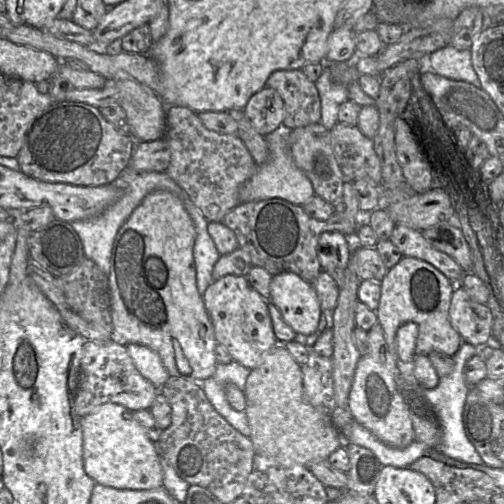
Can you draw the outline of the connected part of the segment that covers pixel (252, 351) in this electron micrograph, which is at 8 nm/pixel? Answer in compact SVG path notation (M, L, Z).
M226 275L206 289L203 300L214 328L215 339L231 358L252 370L259 366L264 355L279 344L265 300L245 276Z

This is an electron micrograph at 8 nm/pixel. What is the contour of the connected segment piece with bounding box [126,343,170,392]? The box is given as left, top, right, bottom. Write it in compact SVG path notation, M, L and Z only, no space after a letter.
M129 343L126 347L137 370L161 392L170 376L159 354L141 344Z

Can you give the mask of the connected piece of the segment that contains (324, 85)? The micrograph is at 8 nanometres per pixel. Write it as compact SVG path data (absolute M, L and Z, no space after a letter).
M326 67L315 82L321 101L321 119L322 124L327 130L331 131L338 123L338 111L342 103L349 100L349 93L346 86L335 83L326 70Z

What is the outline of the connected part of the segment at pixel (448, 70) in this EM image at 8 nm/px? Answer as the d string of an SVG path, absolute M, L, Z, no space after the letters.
M448 45L429 56L428 68L440 76L481 88L481 82L472 65L470 50L458 50Z

